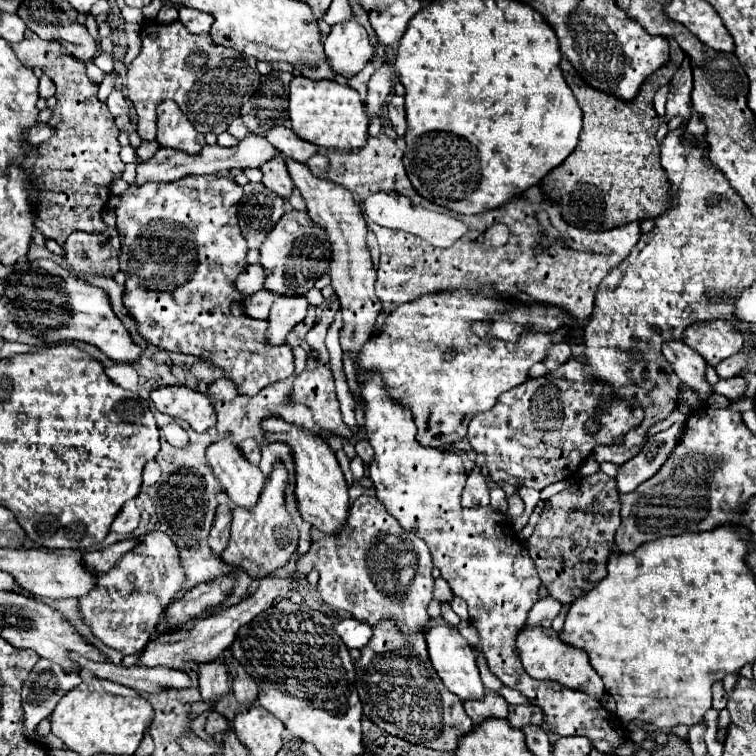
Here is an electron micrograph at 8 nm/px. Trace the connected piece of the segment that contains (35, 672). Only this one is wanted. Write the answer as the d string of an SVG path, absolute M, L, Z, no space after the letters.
M40 658L30 672L30 678L22 688L22 704L24 704L24 726L26 736L34 736L34 728L40 720L44 720L56 706L56 702L72 688L82 682L78 672L66 672L52 660Z

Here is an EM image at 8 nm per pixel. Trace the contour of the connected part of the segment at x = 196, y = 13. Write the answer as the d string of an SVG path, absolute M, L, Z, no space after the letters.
M180 8L180 18L178 18L192 34L206 34L210 32L210 26L214 22L214 18L206 12L200 10L190 10L190 8Z

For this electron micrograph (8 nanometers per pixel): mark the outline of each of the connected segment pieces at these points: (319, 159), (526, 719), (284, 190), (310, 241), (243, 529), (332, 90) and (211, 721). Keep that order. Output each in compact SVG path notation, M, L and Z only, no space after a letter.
M314 154L306 164L312 170L312 174L316 174L316 176L324 176L326 174L326 156L324 154Z
M520 704L520 706L510 706L508 710L508 724L512 728L522 728L526 724L542 724L542 710L538 710L538 706L534 704Z
M276 156L272 158L270 162L266 162L262 168L264 172L264 178L262 178L262 184L272 190L274 194L278 194L280 198L288 200L292 190L294 190L294 184L290 180L290 174L286 170L286 164L284 164L284 158L282 156Z
M290 210L278 220L278 226L274 226L260 246L260 256L260 266L264 266L268 274L264 284L266 290L286 296L306 294L330 268L330 242L326 242L326 230L320 230L306 210Z
M276 462L258 498L258 504L252 510L240 506L232 510L230 542L228 548L222 552L224 562L244 568L254 578L264 578L276 568L282 568L290 560L290 556L298 548L298 528L290 512L286 510L286 494L284 494L286 486L288 486L288 470L284 468L282 462Z
M302 74L294 76L290 82L290 122L292 130L320 146L320 148L334 148L334 150L356 150L362 148L368 140L368 124L370 118L364 110L360 94L336 80L312 80Z
M216 710L210 712L208 722L206 722L206 732L208 732L208 734L224 732L228 726L230 726L230 722L228 722L228 718L226 718L224 714L220 714L220 712L216 712Z

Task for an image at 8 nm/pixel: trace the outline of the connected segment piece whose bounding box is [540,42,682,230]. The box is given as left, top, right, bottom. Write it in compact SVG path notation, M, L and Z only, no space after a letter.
M672 42L670 60L658 68L642 86L634 100L626 102L602 90L594 90L582 82L568 58L562 58L560 68L568 86L580 102L584 112L584 126L576 150L554 170L542 178L542 190L548 198L562 204L566 222L586 230L606 230L626 222L658 218L670 206L670 180L660 166L656 132L660 118L654 110L652 98L658 88L666 86L682 62L682 52Z

